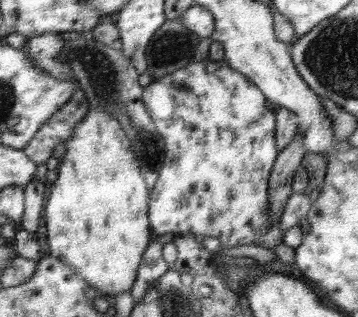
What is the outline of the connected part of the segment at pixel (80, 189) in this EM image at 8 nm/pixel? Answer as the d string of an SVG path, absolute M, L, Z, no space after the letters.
M90 106L89 112L85 118L79 120L79 124L75 125L75 130L71 132L69 140L64 143L67 150L63 159L59 160L57 166L57 179L52 186L48 188L48 194L44 205L45 210L45 221L47 228L47 241L49 244L49 253L55 256L57 259L65 264L71 264L71 267L75 268L77 274L83 276L93 288L97 288L101 295L116 296L119 292L131 291L131 286L137 278L137 270L139 269L139 262L143 257L145 248L149 245L154 234L150 227L149 221L149 192L144 178L140 170L140 160L136 157L133 151L133 146L127 138L127 134L121 128L121 123L115 118L115 116L101 110L99 107Z

